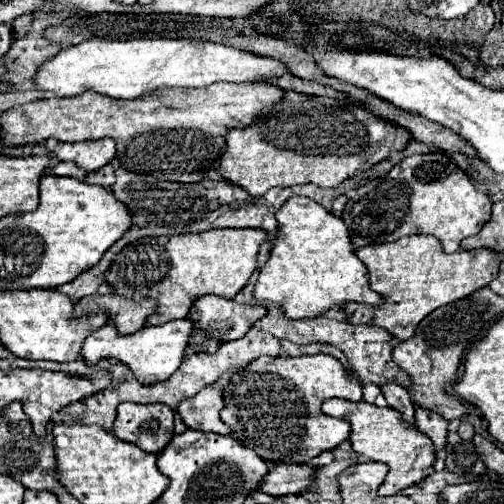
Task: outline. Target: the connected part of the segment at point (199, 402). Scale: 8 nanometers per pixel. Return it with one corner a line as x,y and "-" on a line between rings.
208,385
198,395
184,399
176,411
188,429
230,435
230,427
226,427
220,419
222,407
224,407
222,391
216,389
214,385

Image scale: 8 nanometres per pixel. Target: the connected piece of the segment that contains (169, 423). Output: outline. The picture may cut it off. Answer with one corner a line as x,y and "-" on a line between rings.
120,403
112,433
146,453
162,453
174,435
174,411
158,403

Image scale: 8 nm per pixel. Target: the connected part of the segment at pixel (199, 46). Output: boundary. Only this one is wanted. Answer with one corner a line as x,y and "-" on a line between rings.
90,39
66,47
40,65
36,85
58,97
94,91
114,99
136,99
162,87
208,87
218,81
270,81
288,73
288,65
270,57
240,51
230,45
192,39

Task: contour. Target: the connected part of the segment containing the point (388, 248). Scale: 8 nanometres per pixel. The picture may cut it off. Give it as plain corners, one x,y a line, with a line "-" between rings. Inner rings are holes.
412,235
412,237
402,237
394,243
382,243
382,245
368,245
362,249
356,249
356,257
368,267
368,279
372,291
384,297
384,303
378,305
366,305
350,302
344,305
346,321
352,325
358,323
368,323
386,329
394,339
406,341
414,335
416,325
434,309
448,305
450,301
458,301
468,297
470,293
486,287
496,275
498,275
498,265
500,261
496,259
496,251
492,249
474,249
474,251
456,251
456,253
444,253
442,245
436,237
430,235

